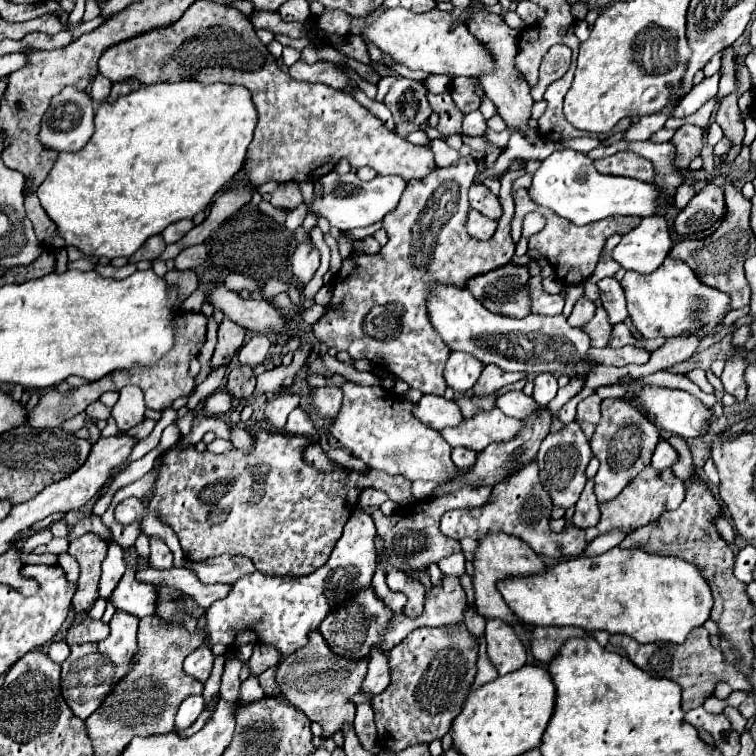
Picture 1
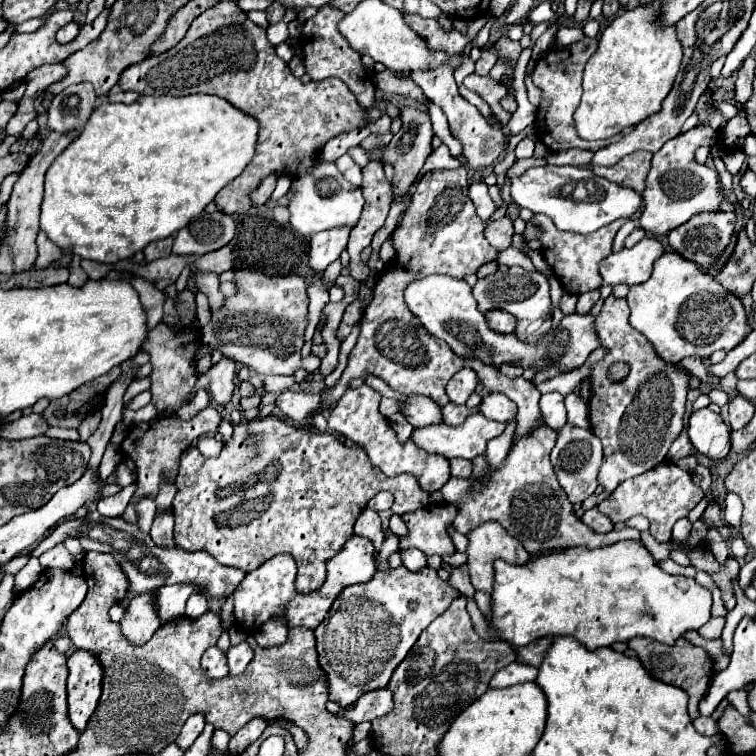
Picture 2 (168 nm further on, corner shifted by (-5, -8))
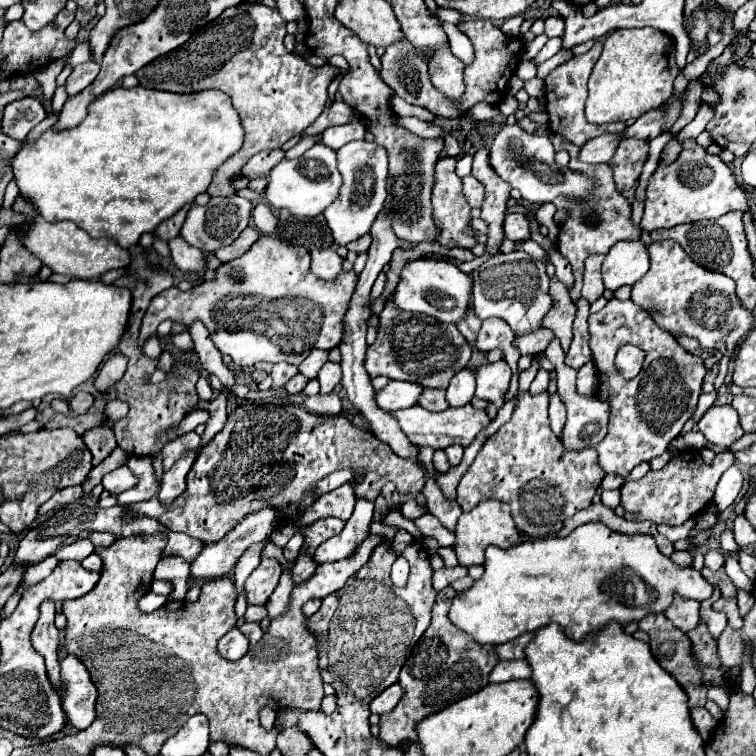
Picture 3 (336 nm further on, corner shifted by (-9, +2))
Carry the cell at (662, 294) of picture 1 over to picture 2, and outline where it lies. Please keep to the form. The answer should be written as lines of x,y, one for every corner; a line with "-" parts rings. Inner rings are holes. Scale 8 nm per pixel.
664,253
654,265
652,277
642,285
632,285
626,297
630,305
630,325
640,331
668,361
678,363
684,357
710,357
718,349
736,347
752,329
746,321
742,301
724,291
712,275
698,269
676,253

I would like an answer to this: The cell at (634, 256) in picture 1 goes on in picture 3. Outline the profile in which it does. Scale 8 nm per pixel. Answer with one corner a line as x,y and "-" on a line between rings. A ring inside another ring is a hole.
620,241
612,247
602,265
604,285
616,291
624,285
634,285
648,271
648,253
642,241

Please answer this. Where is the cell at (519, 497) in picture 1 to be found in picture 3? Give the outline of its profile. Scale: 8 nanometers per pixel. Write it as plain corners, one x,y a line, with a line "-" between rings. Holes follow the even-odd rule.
528,391
520,393
512,419
484,443
460,479
458,503
463,511
476,507
482,499
504,501
512,505
516,527
536,539
556,535
560,523
590,505
590,497
594,497
606,471
598,465
596,449
564,451
560,439
548,425
548,401
548,391
540,395
530,395

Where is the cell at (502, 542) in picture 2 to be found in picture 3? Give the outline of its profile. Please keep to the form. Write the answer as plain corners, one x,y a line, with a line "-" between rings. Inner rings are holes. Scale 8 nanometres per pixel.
486,499
480,501
472,511
462,513
458,523
456,523
456,541
454,541
454,551
458,557
458,563
464,567
470,565
482,565
484,561
484,549
488,545
498,545
498,547
512,547
520,541
520,533
510,517
510,505
496,501
496,499

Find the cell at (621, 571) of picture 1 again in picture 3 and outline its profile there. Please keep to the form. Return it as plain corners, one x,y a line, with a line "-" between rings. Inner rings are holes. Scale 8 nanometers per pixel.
586,523
574,529
568,537
544,537
518,543
508,549
486,547
484,559
484,575
472,583
470,589
458,593
452,599
448,617
450,621
468,633
480,645
500,645
516,639
526,631
536,631
548,623
558,623
566,637
580,641
590,631
602,629
610,621
618,621
626,625
630,621
640,621
650,613
664,613
664,609
672,603
672,595
680,593
682,597
704,601
712,597
713,586
700,575
700,571
692,567
676,567
668,557
664,557
650,535
622,535
608,531
600,523
-
626,569
638,573
642,577
642,593
636,591
636,583
620,581
620,575

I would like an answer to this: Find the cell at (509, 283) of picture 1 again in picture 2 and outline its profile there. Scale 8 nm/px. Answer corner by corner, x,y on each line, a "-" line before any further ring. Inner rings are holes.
490,309
486,313
486,319
488,319
488,325
494,329
494,331
500,331
500,333
512,333
516,329
516,317
508,311
502,311
502,309

